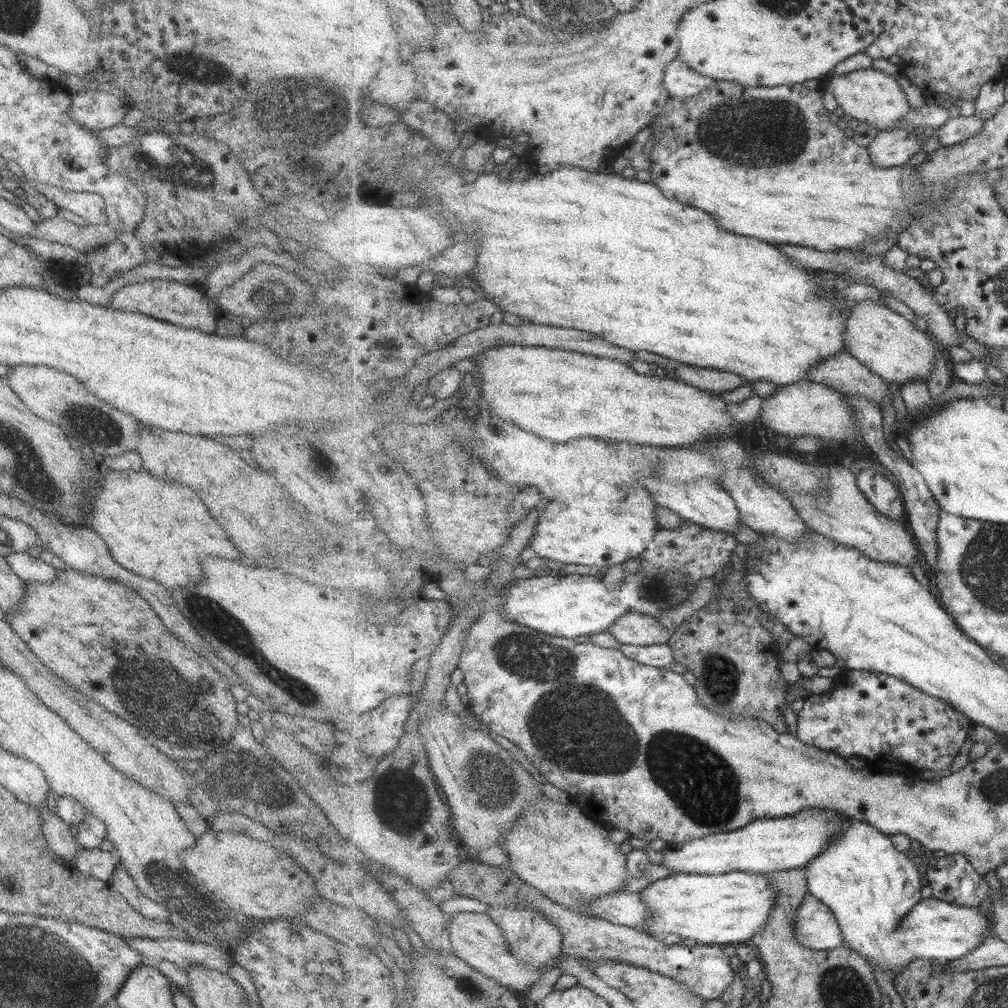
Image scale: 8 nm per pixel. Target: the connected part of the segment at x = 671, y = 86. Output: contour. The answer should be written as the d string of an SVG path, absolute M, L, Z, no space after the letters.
M679 58L665 69L663 81L665 81L665 87L669 89L669 94L672 97L685 100L685 98L693 98L693 96L701 94L703 90L715 86L717 80L690 68L685 61Z

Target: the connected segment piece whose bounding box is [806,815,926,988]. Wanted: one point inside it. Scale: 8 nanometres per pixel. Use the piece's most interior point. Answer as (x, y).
(871, 886)

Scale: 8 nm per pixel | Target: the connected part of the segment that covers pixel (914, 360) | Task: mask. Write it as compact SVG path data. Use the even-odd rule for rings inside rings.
M871 300L857 302L851 307L843 333L845 352L858 358L887 382L896 382L902 386L917 378L929 381L937 362L935 354L939 345L929 332L917 330L913 322L897 314L895 310Z

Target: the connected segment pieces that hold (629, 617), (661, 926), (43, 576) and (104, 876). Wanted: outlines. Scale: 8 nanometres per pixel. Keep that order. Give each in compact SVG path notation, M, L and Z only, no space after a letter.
M630 613L619 618L609 632L619 644L651 646L667 644L673 633L653 615Z
M733 871L727 874L671 874L663 879L657 879L643 890L643 901L651 909L651 918L641 926L639 931L645 931L647 935L661 939L666 934L677 934L682 939L693 939L697 944L720 945L751 941L755 934L763 930L767 924L771 910L777 902L777 889L773 885L770 873L746 873Z
M13 552L7 554L5 560L13 574L24 582L51 582L57 578L57 569L43 560L31 556L27 552Z
M77 848L77 854L73 856L71 864L87 876L108 881L115 866L120 864L115 852L103 851L98 848Z

